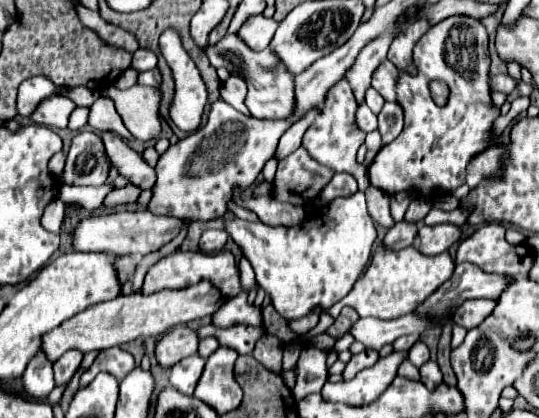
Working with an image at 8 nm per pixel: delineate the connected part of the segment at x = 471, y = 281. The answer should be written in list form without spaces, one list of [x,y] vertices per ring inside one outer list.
[[[471,262],[457,264],[453,276],[439,286],[419,308],[419,314],[425,314],[429,318],[439,318],[441,314],[447,314],[453,306],[459,306],[461,302],[469,298],[493,298],[497,300],[499,294],[507,288],[507,282],[511,278],[503,278],[501,274],[487,274],[479,270]]]

